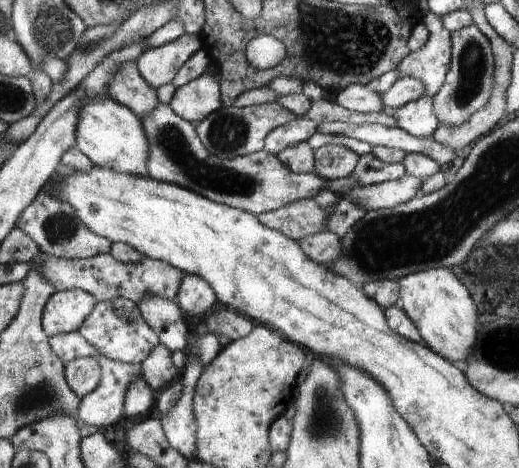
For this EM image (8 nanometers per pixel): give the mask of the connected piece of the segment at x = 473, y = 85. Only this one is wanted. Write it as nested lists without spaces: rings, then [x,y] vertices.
[[[476,26],[460,28],[449,32],[449,35],[451,40],[449,71],[440,90],[432,95],[432,112],[439,124],[458,126],[488,102],[492,92],[493,58],[488,39]]]

